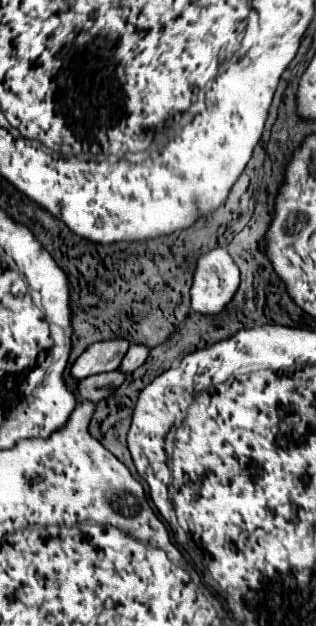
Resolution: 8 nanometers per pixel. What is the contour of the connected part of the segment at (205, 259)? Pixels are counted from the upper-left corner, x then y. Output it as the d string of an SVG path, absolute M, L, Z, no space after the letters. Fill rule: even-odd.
M226 249L204 253L194 271L190 289L192 311L202 315L218 315L234 297L240 285L240 271Z

